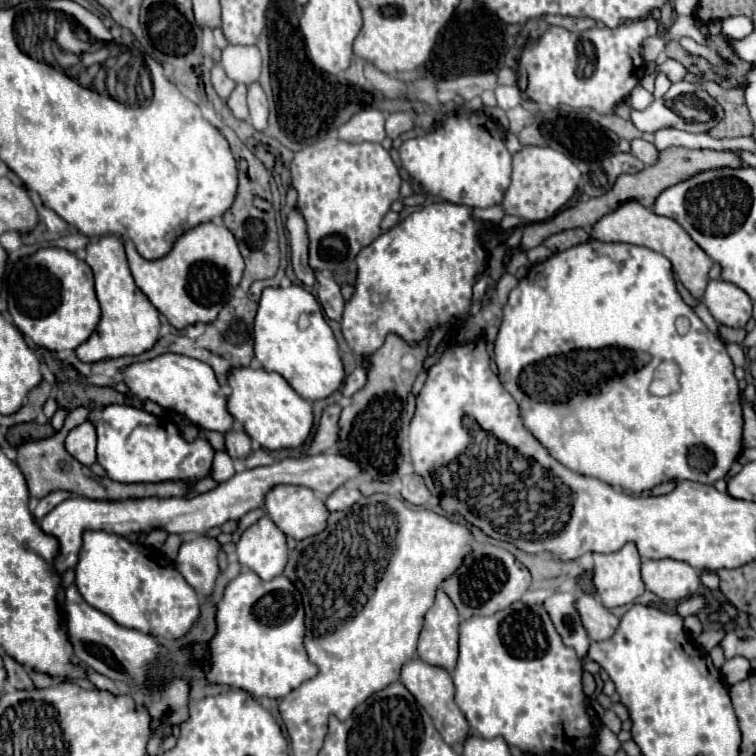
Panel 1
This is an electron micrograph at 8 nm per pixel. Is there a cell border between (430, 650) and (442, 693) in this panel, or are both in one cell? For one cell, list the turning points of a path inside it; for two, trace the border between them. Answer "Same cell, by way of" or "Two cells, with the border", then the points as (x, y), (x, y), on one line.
Two cells, with the border (415, 657), (418, 657), (422, 662), (432, 664), (432, 666), (444, 668), (444, 670), (451, 673)

